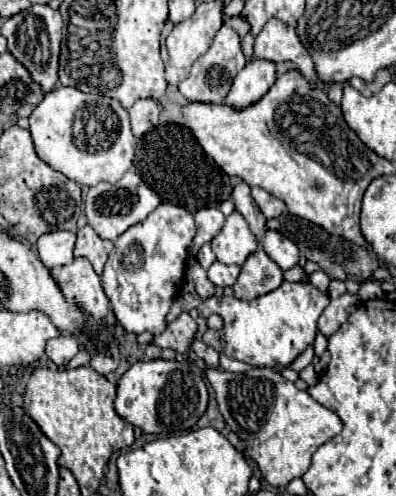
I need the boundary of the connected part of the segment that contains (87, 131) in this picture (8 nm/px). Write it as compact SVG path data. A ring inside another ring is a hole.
M59 86L35 106L29 124L37 156L81 186L95 186L101 180L117 182L133 166L135 138L131 134L129 114L113 98Z

